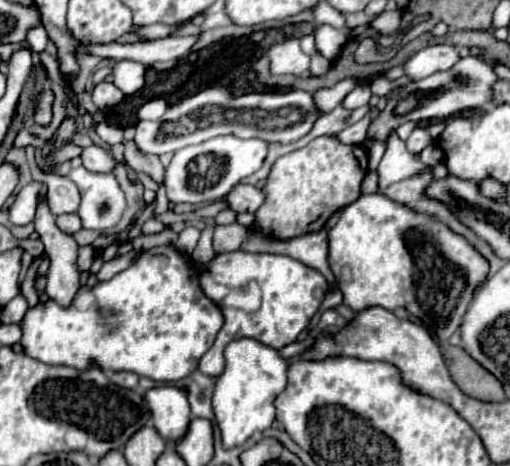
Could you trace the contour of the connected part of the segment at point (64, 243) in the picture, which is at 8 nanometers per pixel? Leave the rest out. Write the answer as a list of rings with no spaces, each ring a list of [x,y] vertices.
[[[39,199],[37,203],[37,211],[35,211],[35,231],[39,233],[43,245],[45,245],[45,253],[49,255],[49,273],[47,273],[47,287],[45,293],[57,301],[59,305],[69,305],[71,299],[75,297],[77,289],[79,289],[79,271],[77,271],[77,255],[79,255],[79,245],[71,235],[65,235],[57,223],[55,223],[55,215],[49,211],[49,203],[47,199]]]

